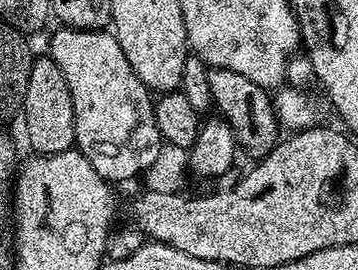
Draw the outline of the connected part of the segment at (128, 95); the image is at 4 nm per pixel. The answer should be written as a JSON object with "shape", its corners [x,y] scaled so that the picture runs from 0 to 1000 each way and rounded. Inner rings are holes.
{"shape":[[[179,96],[162,107],[137,148],[131,193],[165,259],[176,259],[176,289],[187,289],[187,319],[198,333],[212,559],[235,570],[243,600],[265,615],[291,667],[324,674],[360,667],[369,652],[391,656],[433,600],[455,530],[450,485],[433,452],[433,370],[416,322],[388,289],[388,274],[377,274],[377,259],[366,259],[366,230],[355,230],[355,200],[344,200],[344,170],[332,170],[313,115],[235,119]]]}

